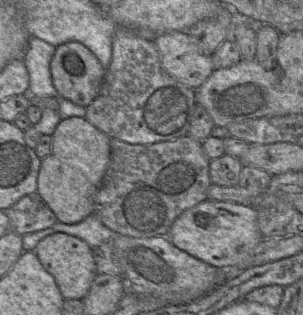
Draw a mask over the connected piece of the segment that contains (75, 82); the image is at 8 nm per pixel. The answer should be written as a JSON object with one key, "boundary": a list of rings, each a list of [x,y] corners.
{"boundary":[[[73,41],[56,47],[50,73],[60,96],[87,107],[98,95],[105,69],[88,48]]]}

